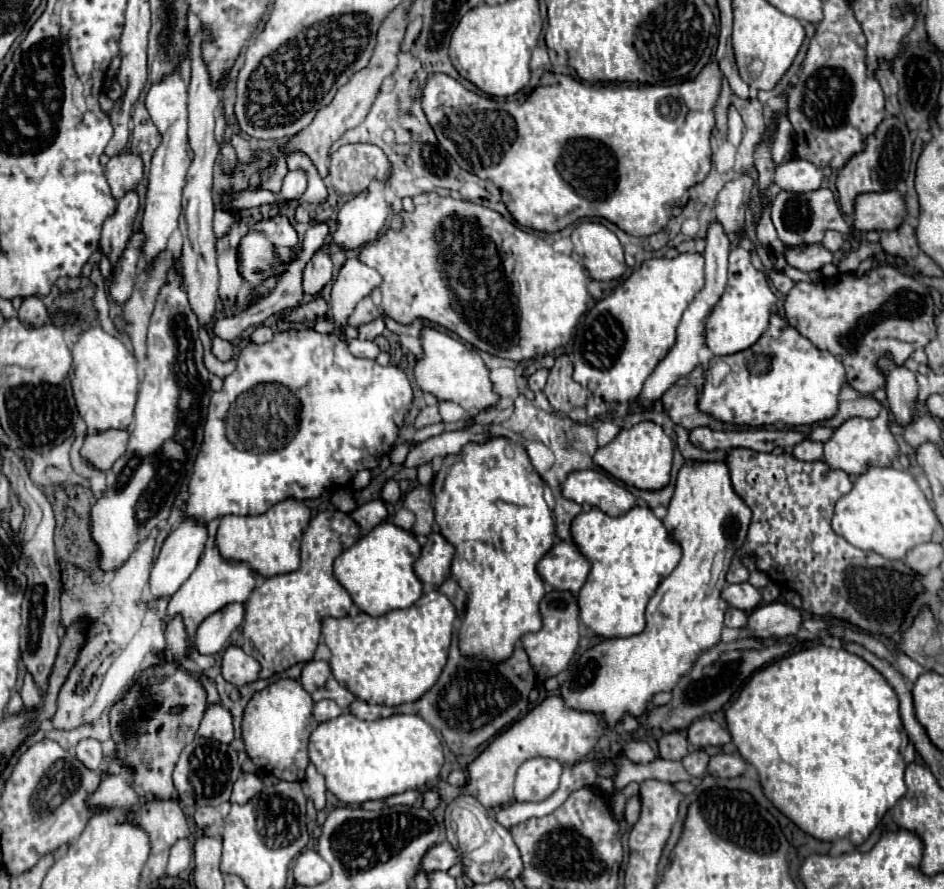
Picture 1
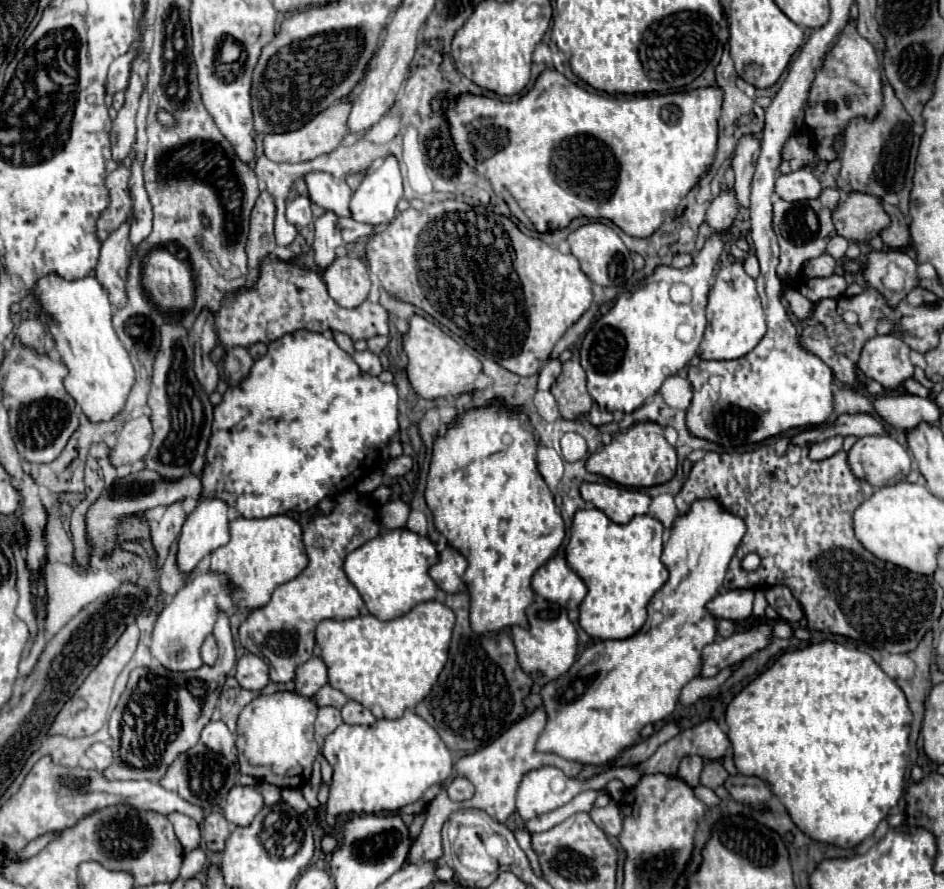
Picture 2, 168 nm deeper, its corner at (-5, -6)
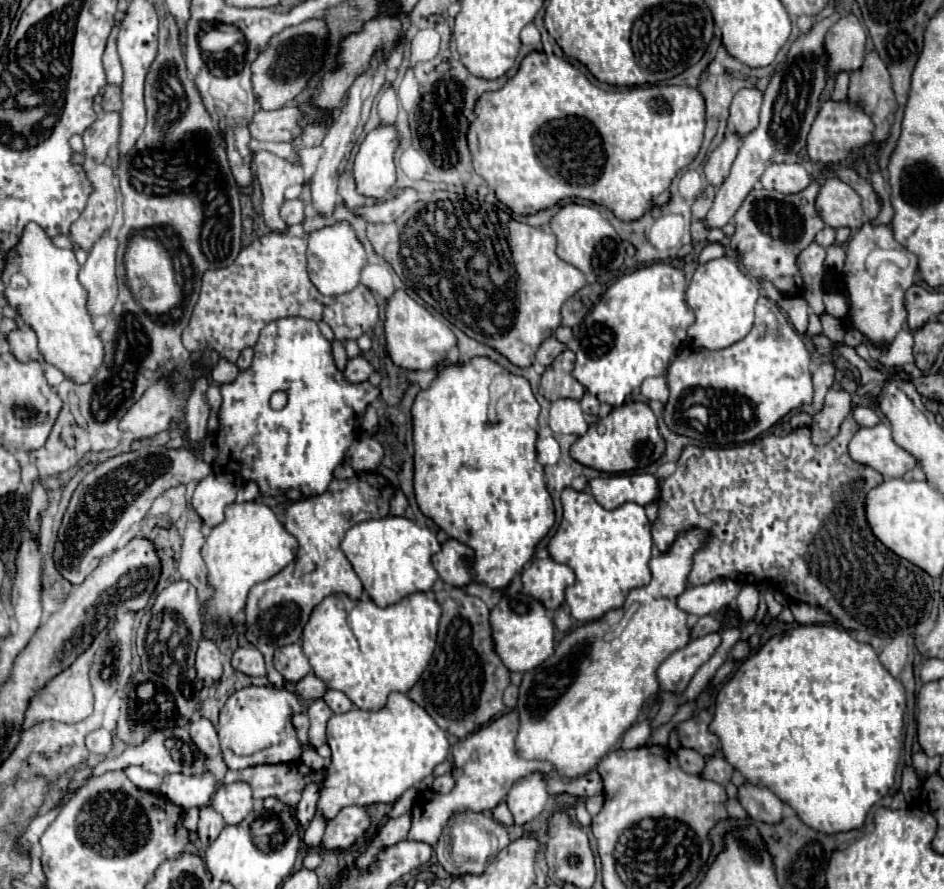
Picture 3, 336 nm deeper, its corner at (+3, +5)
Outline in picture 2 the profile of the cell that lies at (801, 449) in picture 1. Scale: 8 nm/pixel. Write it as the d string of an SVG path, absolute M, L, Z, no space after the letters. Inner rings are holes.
M836 435L836 437L830 437L830 439L826 439L826 441L822 441L822 443L816 443L814 447L810 447L810 459L814 459L814 461L820 461L820 459L828 459L828 457L832 457L834 453L838 453L840 449L842 449L842 437L840 435Z

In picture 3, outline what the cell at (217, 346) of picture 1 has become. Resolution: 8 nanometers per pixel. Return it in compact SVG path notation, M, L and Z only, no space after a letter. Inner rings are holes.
M222 358L220 364L218 364L218 366L214 368L214 372L212 372L212 378L214 378L216 384L230 384L230 382L236 380L236 376L238 376L236 364L228 362L226 358Z

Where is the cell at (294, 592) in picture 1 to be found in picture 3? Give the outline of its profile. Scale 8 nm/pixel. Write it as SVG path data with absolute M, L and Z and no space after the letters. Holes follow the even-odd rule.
M356 474L348 480L332 480L328 490L320 496L310 496L292 502L286 508L284 528L298 540L298 554L284 570L266 582L256 584L248 594L246 604L246 624L248 640L266 658L268 680L274 688L284 688L282 674L272 664L272 654L276 648L294 644L302 636L302 628L316 604L320 604L330 594L348 594L350 598L360 598L362 582L356 576L352 564L340 550L340 542L348 528L358 522L384 518L390 514L390 500L394 498L394 486L380 474Z

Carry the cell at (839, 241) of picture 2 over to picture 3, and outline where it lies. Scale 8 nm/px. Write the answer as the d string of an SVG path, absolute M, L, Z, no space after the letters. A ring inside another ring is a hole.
M826 226L824 230L820 230L820 232L816 234L816 242L818 242L820 246L828 248L828 246L832 246L832 244L834 244L834 236L836 236L836 230L834 230L834 228L830 228L830 226Z

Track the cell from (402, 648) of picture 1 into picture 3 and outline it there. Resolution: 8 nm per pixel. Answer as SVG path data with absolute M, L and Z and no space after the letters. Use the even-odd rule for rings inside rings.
M426 592L410 594L386 608L376 606L372 600L352 600L346 594L332 594L312 610L308 624L304 626L302 650L308 656L316 678L320 678L326 688L344 692L360 710L380 710L386 706L390 692L408 692L422 676L436 646L438 622L440 606Z

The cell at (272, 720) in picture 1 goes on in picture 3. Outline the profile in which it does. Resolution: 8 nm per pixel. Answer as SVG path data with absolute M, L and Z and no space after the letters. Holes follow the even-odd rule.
M248 686L242 688L238 692L234 692L224 708L220 710L220 720L218 720L218 738L220 738L220 746L222 746L222 756L224 762L230 770L240 770L246 766L254 766L254 764L278 764L278 760L268 760L268 758L244 758L244 756L252 756L264 748L270 748L274 742L278 742L280 734L284 730L292 730L294 734L294 762L300 760L300 742L296 738L296 730L292 728L290 716L294 712L302 712L302 704L300 698L282 688L274 688L274 686ZM254 748L254 752L252 752Z

